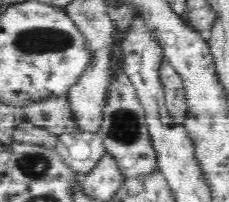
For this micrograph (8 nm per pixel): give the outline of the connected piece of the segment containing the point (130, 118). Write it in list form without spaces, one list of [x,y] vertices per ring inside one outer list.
[[[118,68],[114,72],[111,70],[109,73],[102,120],[100,120],[96,134],[102,138],[106,151],[116,161],[124,181],[152,176],[159,171],[158,155],[152,145],[144,108],[138,99],[138,92],[122,68]]]

